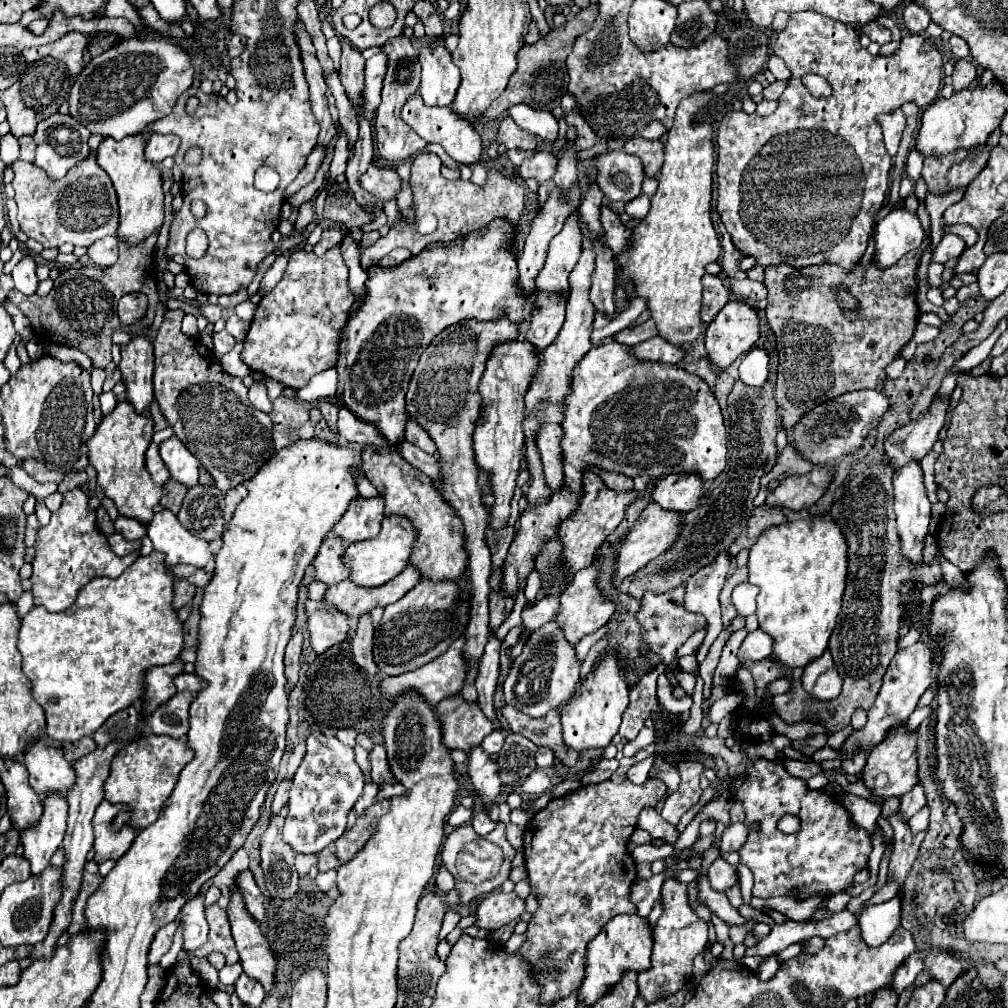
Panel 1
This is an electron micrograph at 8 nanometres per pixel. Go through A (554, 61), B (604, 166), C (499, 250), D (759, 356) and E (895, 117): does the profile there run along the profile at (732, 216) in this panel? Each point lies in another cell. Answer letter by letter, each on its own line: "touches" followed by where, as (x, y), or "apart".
A: apart
B: apart
C: apart
D: apart
E: touches (882, 131)

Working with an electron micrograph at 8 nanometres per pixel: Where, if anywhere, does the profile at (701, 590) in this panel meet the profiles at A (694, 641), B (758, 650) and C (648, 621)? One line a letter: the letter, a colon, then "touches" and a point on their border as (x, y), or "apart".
A: touches (704, 637)
B: apart
C: touches (690, 611)

